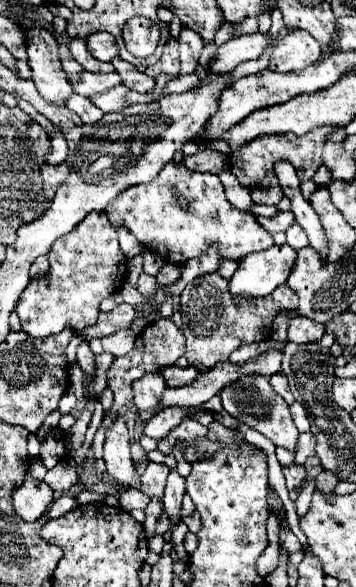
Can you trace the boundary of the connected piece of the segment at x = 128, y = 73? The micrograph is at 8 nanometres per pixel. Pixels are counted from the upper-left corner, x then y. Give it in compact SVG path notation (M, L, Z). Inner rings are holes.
M120 56L112 60L116 72L120 74L124 86L128 86L130 90L136 90L136 92L150 92L154 88L154 78L146 76L144 72L140 72L136 66L132 66L130 62L122 60Z

